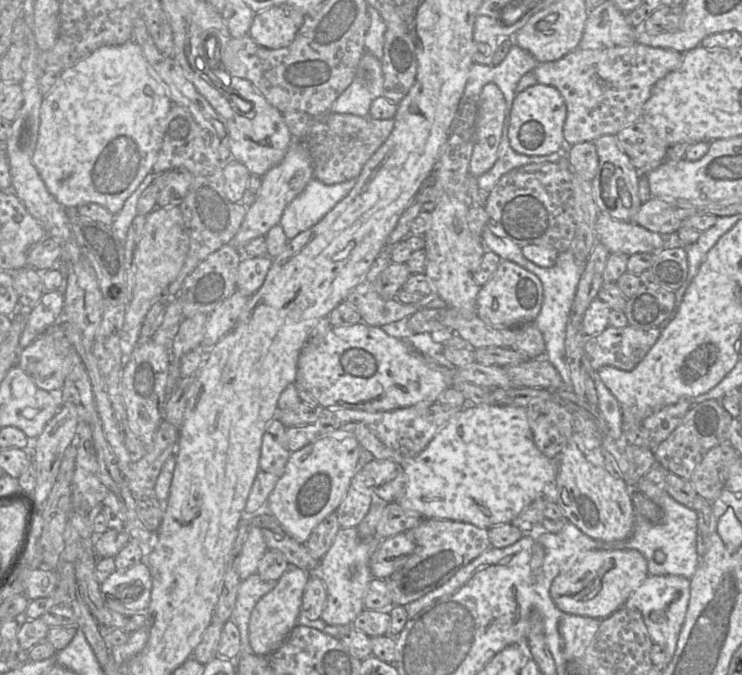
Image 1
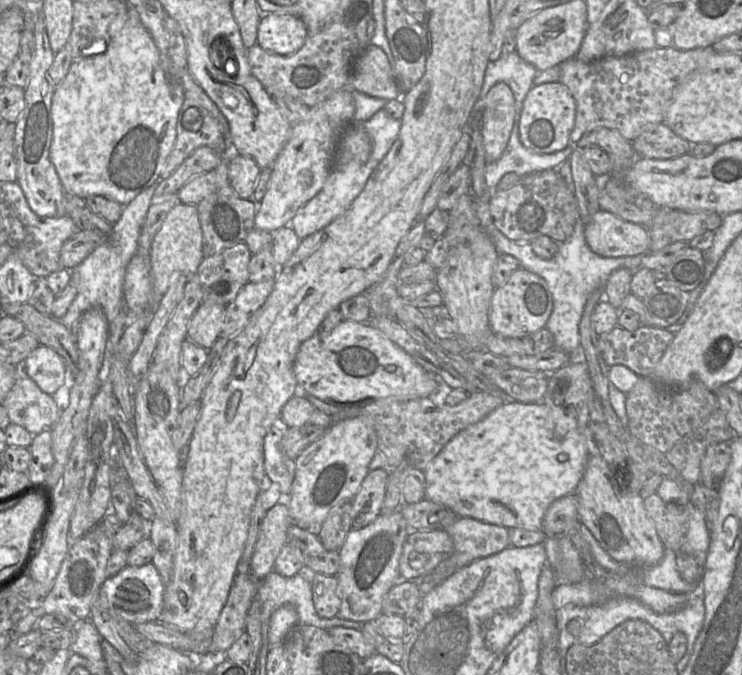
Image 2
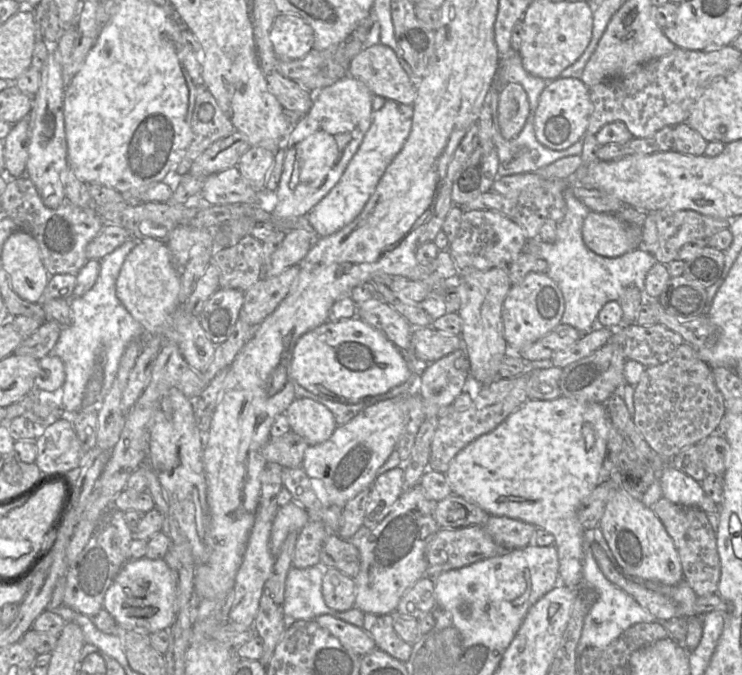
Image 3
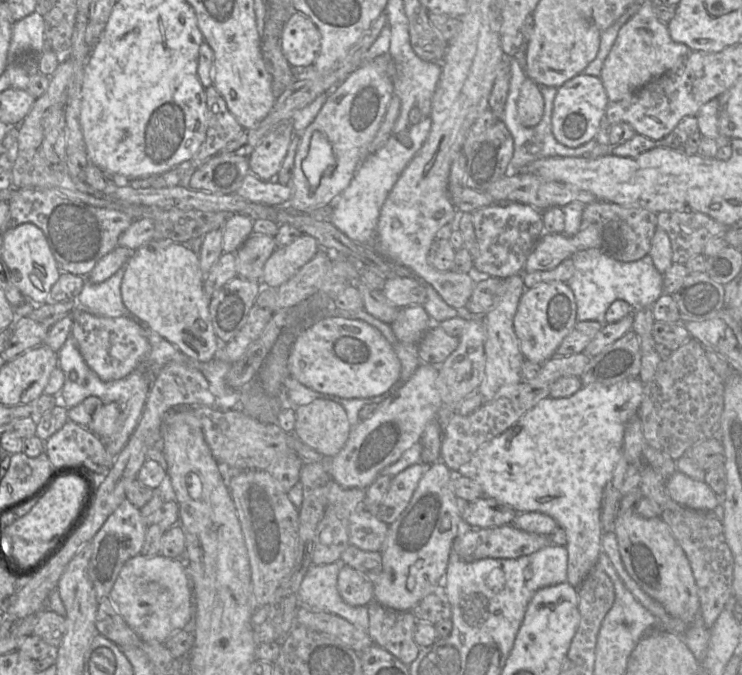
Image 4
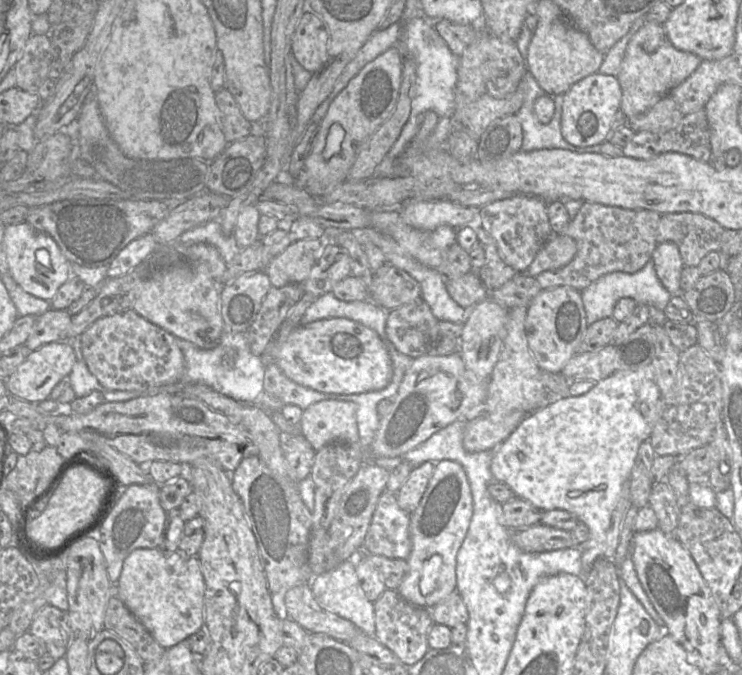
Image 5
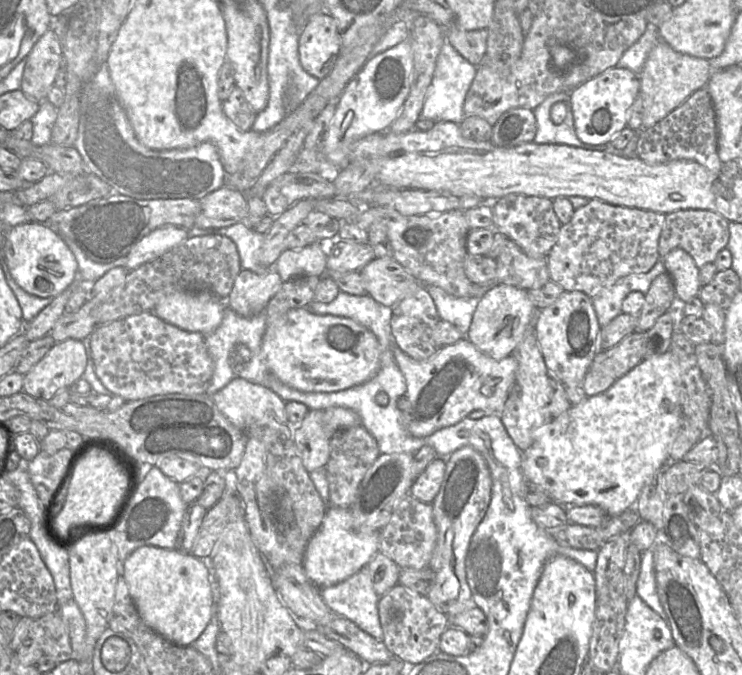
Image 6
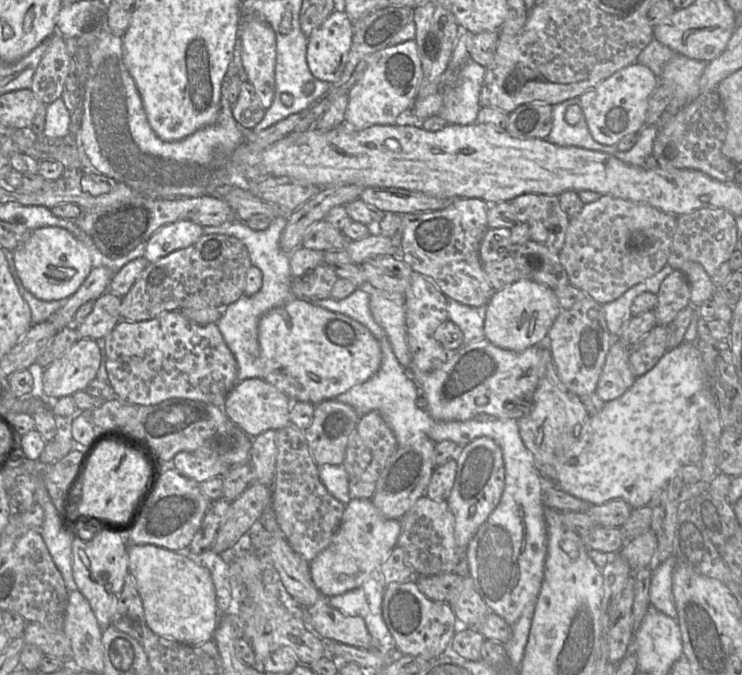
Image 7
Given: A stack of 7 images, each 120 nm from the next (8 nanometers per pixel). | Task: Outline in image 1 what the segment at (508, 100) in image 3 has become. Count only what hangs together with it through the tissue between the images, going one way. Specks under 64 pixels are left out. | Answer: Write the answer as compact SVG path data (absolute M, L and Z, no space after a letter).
M495 83L486 84L479 97L476 141L469 163L472 176L478 178L495 164L505 115L506 101L502 91Z

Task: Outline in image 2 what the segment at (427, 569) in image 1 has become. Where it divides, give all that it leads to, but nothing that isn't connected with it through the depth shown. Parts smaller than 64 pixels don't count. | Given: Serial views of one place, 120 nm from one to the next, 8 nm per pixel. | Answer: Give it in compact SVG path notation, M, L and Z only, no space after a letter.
M459 517L457 521L446 529L446 531L453 541L452 553L429 573L419 578L412 579L417 582L422 595L429 593L434 587L471 562L496 554L510 546L508 528L489 524L469 517Z

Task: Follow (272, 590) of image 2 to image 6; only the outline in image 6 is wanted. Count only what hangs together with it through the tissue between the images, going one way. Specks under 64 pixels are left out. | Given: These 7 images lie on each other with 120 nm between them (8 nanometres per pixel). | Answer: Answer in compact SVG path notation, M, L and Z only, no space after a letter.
M366 567L338 584L321 588L321 595L335 614L351 620L360 629L383 642L378 611L380 597L373 589Z

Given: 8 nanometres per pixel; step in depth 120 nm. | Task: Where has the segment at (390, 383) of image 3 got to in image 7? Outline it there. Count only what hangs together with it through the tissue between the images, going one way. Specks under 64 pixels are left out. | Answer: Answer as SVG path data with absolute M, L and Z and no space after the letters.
M296 298L270 310L260 319L258 342L264 363L264 380L288 396L292 402L302 401L316 405L335 399L339 394L371 378L379 370L382 360L380 344L367 327L344 314Z

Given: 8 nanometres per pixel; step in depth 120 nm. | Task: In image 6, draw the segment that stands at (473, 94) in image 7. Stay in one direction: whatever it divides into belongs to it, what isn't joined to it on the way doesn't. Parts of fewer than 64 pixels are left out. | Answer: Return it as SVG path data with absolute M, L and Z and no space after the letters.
M445 42L436 60L435 71L428 89L421 117L437 121L450 121L460 124L464 118L463 105L466 94L477 73L477 67L469 63L454 47Z

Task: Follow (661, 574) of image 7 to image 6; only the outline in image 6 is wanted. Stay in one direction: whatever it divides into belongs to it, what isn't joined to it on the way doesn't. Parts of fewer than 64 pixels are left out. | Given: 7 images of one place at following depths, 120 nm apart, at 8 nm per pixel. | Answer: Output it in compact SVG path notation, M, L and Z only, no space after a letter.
M652 550L640 551L641 569L636 583L636 593L665 622L668 617L660 603L654 576L654 560Z

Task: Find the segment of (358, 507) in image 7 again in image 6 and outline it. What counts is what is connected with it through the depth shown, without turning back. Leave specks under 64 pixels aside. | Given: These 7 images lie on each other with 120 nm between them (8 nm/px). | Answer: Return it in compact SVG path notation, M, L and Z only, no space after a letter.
M329 506L318 530L311 536L303 560L306 575L319 588L338 584L362 568L379 553L379 532L363 534L354 530L348 508Z

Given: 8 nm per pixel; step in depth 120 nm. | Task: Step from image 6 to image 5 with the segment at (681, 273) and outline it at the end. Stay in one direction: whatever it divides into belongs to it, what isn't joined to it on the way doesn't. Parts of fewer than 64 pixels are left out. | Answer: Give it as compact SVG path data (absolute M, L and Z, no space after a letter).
M665 241L658 243L652 253L658 278L672 296L682 296L680 285L684 263L676 243Z

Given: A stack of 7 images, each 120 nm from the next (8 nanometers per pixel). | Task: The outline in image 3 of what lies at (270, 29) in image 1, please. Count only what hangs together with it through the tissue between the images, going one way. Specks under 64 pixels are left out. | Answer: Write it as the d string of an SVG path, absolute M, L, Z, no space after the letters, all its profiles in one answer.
M279 13L270 30L270 40L281 60L296 60L314 49L312 27L299 15Z

